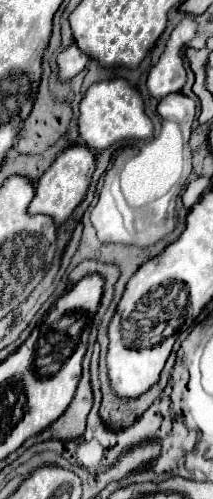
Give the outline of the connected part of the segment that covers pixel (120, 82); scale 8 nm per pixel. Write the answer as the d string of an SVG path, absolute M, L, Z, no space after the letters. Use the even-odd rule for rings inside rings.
M124 78L102 80L88 88L80 102L78 128L84 144L94 150L104 150L124 138L150 138L154 132L152 120L144 114L144 102L138 90L132 88Z

